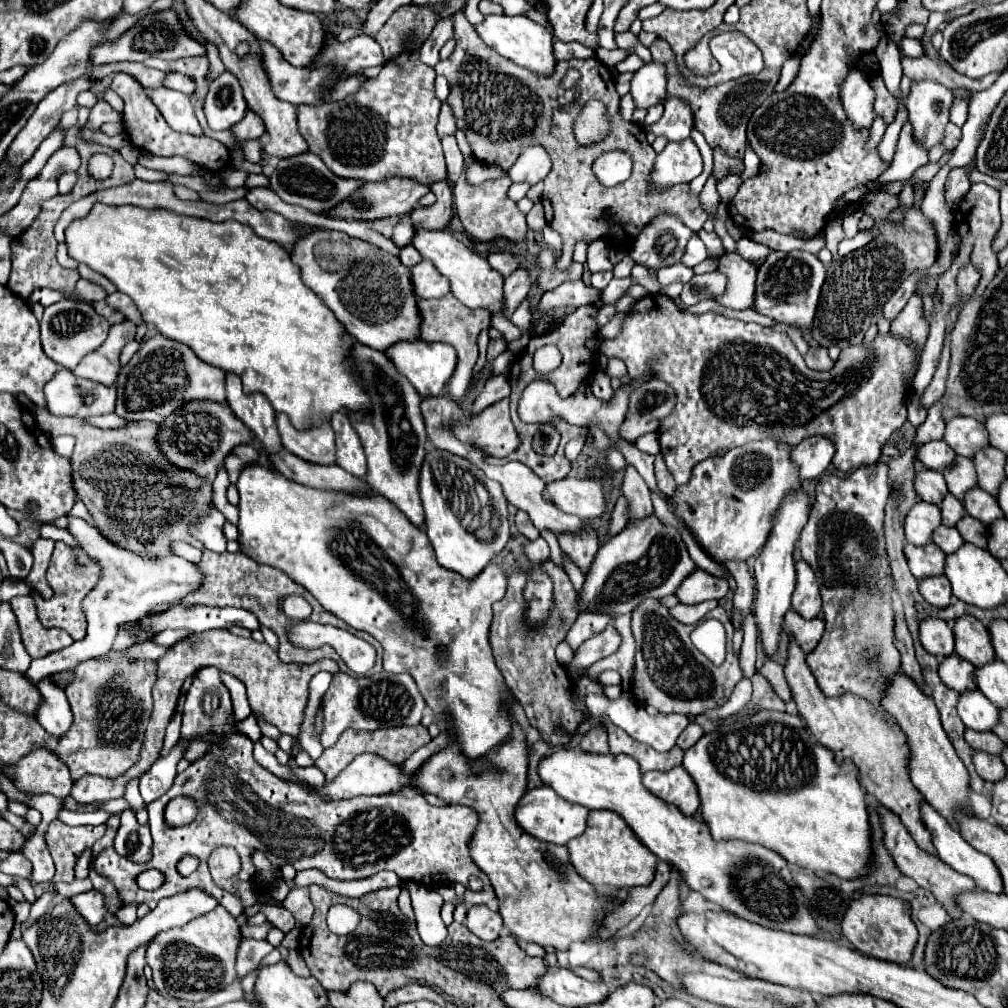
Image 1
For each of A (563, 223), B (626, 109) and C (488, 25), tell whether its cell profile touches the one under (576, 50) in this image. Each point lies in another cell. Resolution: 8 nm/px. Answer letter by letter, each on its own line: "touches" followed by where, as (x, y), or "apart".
A: touches (577, 58)
B: apart
C: touches (552, 50)

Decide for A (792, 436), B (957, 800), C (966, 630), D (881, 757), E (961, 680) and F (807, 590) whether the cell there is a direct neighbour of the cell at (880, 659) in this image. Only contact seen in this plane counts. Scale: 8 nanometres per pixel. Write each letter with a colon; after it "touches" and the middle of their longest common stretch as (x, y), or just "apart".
A: touches (862, 466)
B: touches (887, 687)
C: apart
D: touches (836, 696)
E: apart
F: touches (816, 583)

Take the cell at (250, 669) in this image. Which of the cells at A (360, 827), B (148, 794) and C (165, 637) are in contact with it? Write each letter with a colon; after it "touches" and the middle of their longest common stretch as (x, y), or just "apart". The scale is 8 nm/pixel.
A: touches (207, 666)
B: touches (149, 767)
C: touches (181, 639)

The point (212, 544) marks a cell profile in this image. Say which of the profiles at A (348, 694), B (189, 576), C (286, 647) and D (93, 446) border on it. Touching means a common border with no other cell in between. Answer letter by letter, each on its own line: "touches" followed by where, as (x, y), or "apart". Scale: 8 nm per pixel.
A: apart
B: apart
C: touches (215, 552)
D: touches (196, 524)

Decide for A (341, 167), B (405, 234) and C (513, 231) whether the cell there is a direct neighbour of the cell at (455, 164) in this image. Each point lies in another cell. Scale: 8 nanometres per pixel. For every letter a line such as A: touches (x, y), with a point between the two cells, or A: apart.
A: touches (445, 159)
B: apart
C: touches (458, 178)

